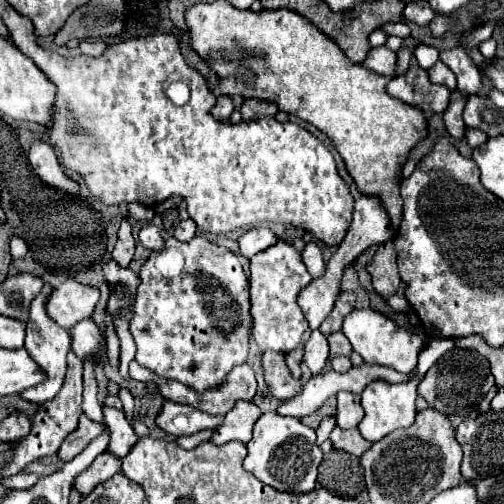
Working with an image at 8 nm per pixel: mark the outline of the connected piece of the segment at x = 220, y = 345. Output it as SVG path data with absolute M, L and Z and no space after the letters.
M197 234L189 242L169 238L163 250L151 252L139 276L141 284L137 290L129 330L137 344L135 360L141 366L165 378L175 378L195 388L197 392L203 392L217 386L235 366L247 360L251 302L247 290L247 276L231 250L209 242L203 234Z

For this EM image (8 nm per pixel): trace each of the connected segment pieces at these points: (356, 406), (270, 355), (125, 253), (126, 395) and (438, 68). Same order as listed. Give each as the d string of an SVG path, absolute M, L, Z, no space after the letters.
M339 392L337 394L337 426L341 430L355 428L363 420L363 406L361 406L361 394L349 394Z
M267 350L263 354L263 368L271 396L275 396L277 400L291 400L301 394L303 386L297 378L291 376L281 352Z
M123 220L121 228L119 228L119 240L115 244L115 250L113 250L113 260L127 268L129 262L133 260L133 254L135 254L135 238L131 234L131 224L127 220Z
M120 387L118 397L123 403L123 411L126 415L127 421L129 424L132 426L132 419L134 417L133 412L134 412L134 398L131 392L124 387Z
M437 60L437 62L429 68L429 78L431 78L431 82L445 84L449 90L453 90L453 88L457 86L457 82L455 82L455 74L453 74L441 60Z

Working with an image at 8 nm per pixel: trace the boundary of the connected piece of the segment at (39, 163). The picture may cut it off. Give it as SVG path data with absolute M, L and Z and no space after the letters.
M37 138L31 142L31 148L29 148L29 164L31 168L51 186L55 188L61 188L65 192L77 192L79 190L79 184L69 178L65 174L65 170L61 168L59 160L57 160L57 154L55 154L55 148L45 142L43 138Z

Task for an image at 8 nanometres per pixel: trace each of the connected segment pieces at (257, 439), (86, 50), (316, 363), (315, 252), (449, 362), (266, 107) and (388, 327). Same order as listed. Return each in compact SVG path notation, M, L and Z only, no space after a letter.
M265 412L253 430L253 438L247 444L249 454L243 468L261 482L281 492L311 492L317 484L317 466L323 460L323 452L315 444L315 430L301 424L297 418L279 416L277 412Z
M81 42L79 44L81 54L87 54L87 56L101 56L105 52L105 48L107 48L105 42Z
M311 330L311 338L305 342L305 352L303 352L303 362L309 366L309 370L321 372L329 356L329 344L327 338L319 330Z
M307 242L303 252L301 252L301 258L309 270L309 274L315 278L315 276L321 276L323 274L323 256L321 256L321 248L315 244L315 242Z
M453 348L451 352L443 354L425 374L425 378L419 384L419 394L423 394L423 398L439 412L451 416L467 416L471 412L471 408L479 410L479 402L483 400L483 396L489 392L489 388L495 384L489 362L479 356L473 350L461 350L461 348Z
M245 100L243 106L241 106L241 114L245 120L251 120L251 118L261 118L261 116L275 116L277 114L277 106L273 102L261 102L261 100Z
M371 308L349 312L343 320L341 332L347 336L353 350L359 352L365 362L389 366L401 374L411 374L415 370L417 356L425 348L425 342L427 342L423 334L413 334L409 330L403 330L397 326L397 322L393 322L391 318L387 318L381 312L375 312Z

